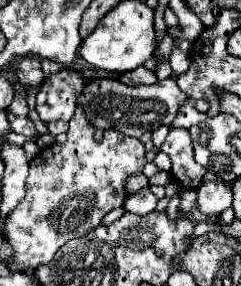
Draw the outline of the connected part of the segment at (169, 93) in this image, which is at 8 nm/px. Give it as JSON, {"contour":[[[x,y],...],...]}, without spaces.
{"contour":[[[172,73],[166,81],[154,85],[128,87],[114,79],[94,79],[88,81],[84,93],[78,97],[78,105],[82,103],[88,117],[98,129],[118,129],[128,137],[142,137],[144,133],[152,133],[160,125],[170,125],[176,117],[180,103],[186,101],[186,93],[176,85],[176,73]]]}

